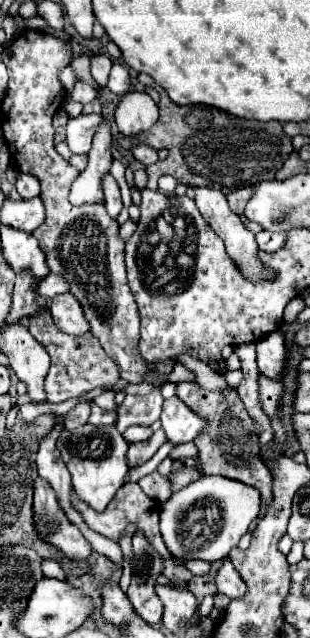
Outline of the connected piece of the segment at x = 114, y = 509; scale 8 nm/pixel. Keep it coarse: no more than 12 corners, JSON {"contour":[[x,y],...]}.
{"contour":[[127,484],[105,512],[71,492],[73,508],[91,530],[117,540],[133,522],[165,560],[159,504]]}

